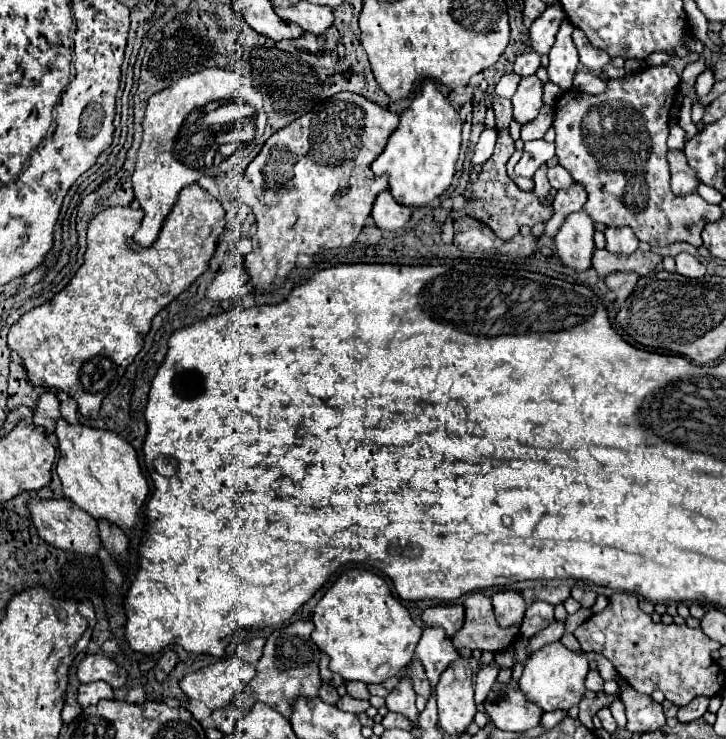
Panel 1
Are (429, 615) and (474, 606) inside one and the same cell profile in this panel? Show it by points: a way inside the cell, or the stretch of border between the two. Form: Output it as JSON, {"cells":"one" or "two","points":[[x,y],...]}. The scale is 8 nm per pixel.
{"cells":"two","points":[[450,638],[463,627],[465,616],[463,603]]}

